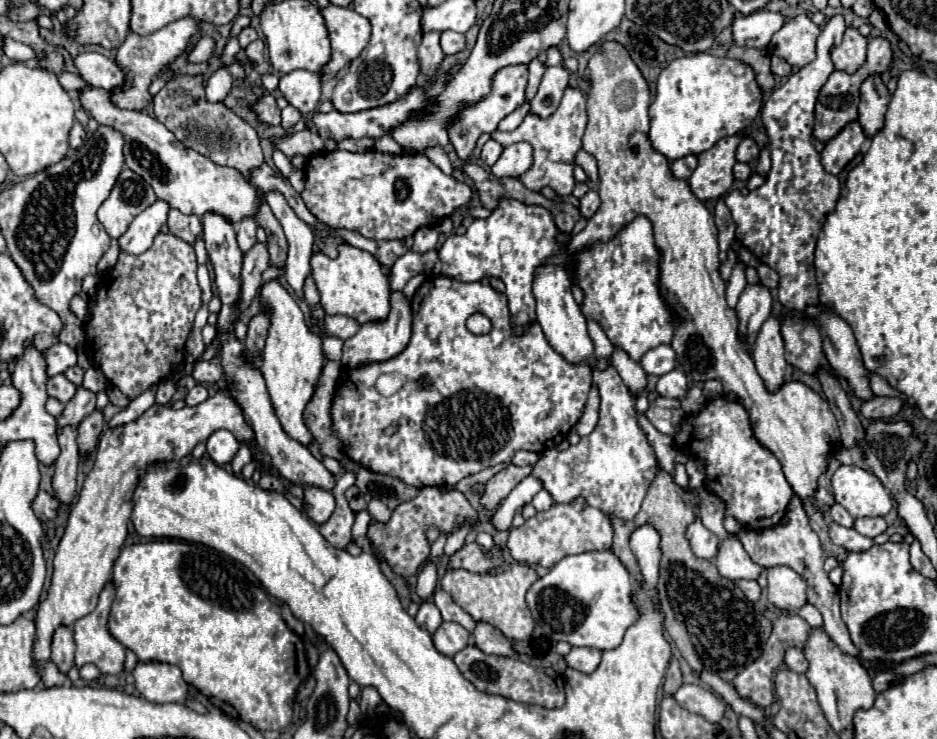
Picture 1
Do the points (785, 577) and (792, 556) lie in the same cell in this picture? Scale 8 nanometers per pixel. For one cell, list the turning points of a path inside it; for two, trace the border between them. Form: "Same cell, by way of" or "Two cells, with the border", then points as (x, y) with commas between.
Two cells, with the border (766, 570), (776, 566), (789, 566), (800, 574), (807, 584), (807, 603)

